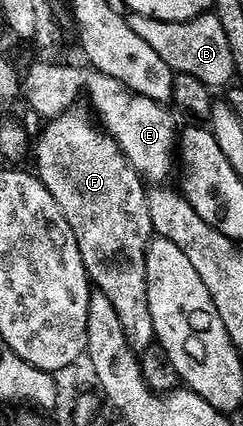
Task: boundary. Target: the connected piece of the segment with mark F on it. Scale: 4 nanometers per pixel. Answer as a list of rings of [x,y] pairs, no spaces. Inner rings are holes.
[[[75,114],[61,115],[44,124],[45,132],[41,140],[35,143],[35,171],[55,201],[59,201],[59,209],[63,209],[79,241],[92,286],[114,305],[130,347],[137,353],[144,353],[154,346],[157,337],[155,321],[151,317],[151,301],[147,297],[147,249],[155,238],[147,183],[108,131],[98,126],[93,119],[94,124],[87,116]]]

